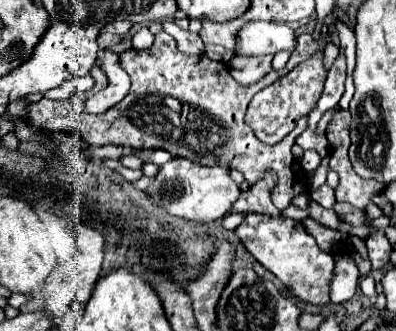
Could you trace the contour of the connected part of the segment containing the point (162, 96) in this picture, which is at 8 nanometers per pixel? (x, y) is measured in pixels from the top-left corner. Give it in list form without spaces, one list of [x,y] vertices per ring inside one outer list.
[[[161,31],[155,35],[155,43],[149,49],[127,49],[119,55],[121,67],[131,77],[131,89],[123,101],[119,101],[105,113],[85,113],[85,99],[79,97],[71,97],[65,101],[41,99],[39,103],[29,105],[25,119],[37,131],[79,133],[85,139],[85,143],[89,143],[89,147],[121,145],[143,149],[145,145],[145,149],[165,149],[173,157],[187,157],[189,161],[201,165],[223,165],[227,169],[237,169],[245,175],[245,181],[249,185],[261,181],[267,171],[273,171],[277,175],[277,183],[271,191],[271,201],[277,209],[287,209],[295,195],[307,191],[305,171],[301,169],[299,161],[291,155],[291,145],[295,143],[295,137],[301,135],[307,129],[307,125],[303,121],[281,143],[265,145],[259,139],[255,139],[253,131],[245,125],[243,117],[251,97],[259,89],[271,85],[275,79],[289,73],[297,63],[313,55],[317,49],[323,49],[323,43],[315,43],[313,35],[299,35],[297,47],[283,69],[273,69],[259,83],[243,87],[229,75],[225,63],[213,61],[205,53],[183,53],[179,51],[177,41],[171,35]]]

